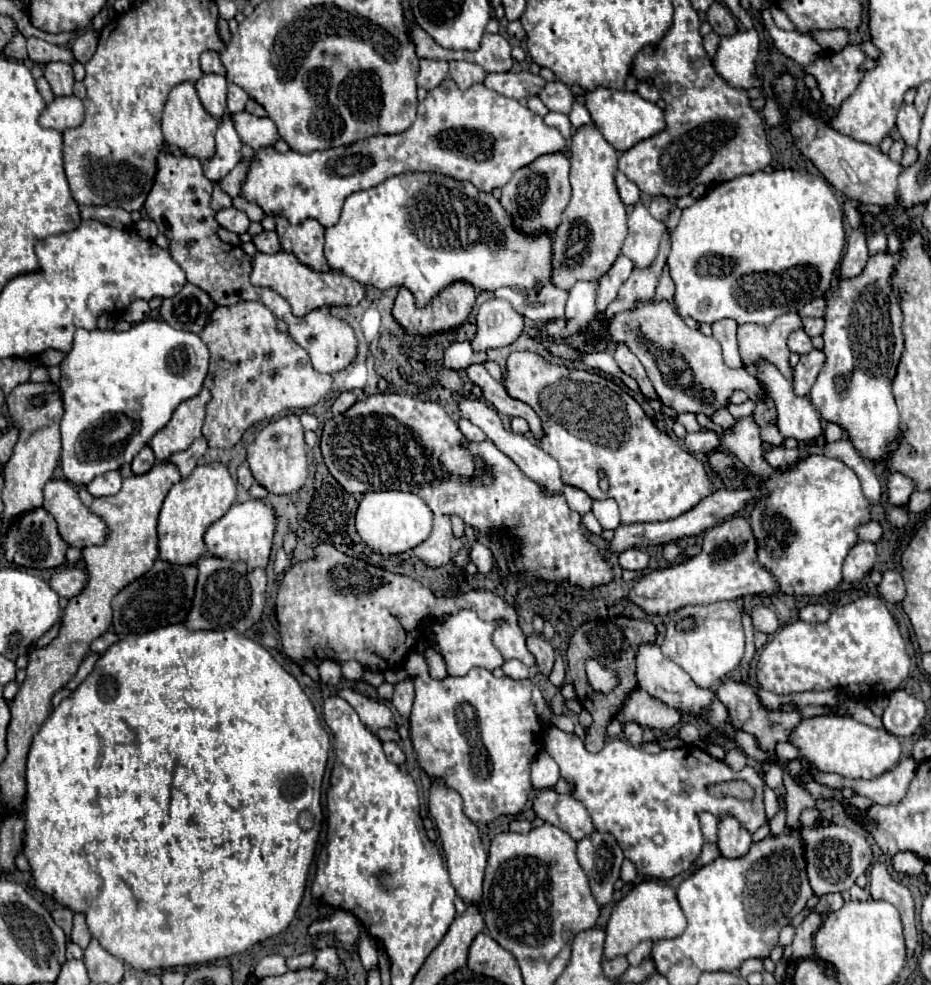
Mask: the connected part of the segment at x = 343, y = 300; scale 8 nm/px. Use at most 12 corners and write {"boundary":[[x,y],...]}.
{"boundary":[[291,252],[253,256],[251,282],[283,296],[295,316],[349,306],[365,286],[315,272]]}

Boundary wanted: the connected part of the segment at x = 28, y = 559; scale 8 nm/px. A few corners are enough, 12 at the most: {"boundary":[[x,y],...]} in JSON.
{"boundary":[[43,508],[7,532],[5,558],[51,570],[65,562],[67,544]]}

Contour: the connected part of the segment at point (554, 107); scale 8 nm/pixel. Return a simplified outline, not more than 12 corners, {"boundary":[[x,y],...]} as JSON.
{"boundary":[[547,82],[539,98],[551,112],[569,114],[573,94],[563,82]]}

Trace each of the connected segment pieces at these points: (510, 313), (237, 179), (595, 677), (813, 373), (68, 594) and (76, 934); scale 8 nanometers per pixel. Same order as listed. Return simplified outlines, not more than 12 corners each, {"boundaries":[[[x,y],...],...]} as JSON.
{"boundaries":[[[489,298],[477,312],[473,352],[513,344],[525,318]],[[241,160],[223,180],[221,188],[239,198],[239,188],[247,172]],[[589,658],[587,680],[601,694],[619,684],[617,670]],[[815,348],[795,366],[797,396],[809,394],[825,354]],[[79,568],[53,574],[49,584],[69,600],[85,588],[87,574]],[[85,914],[73,918],[71,940],[85,948],[91,940]]]}

